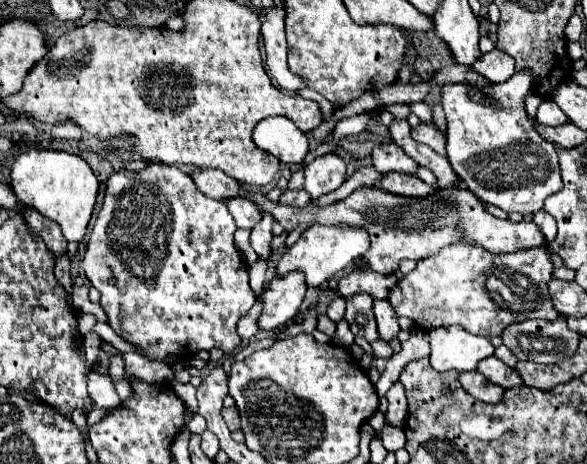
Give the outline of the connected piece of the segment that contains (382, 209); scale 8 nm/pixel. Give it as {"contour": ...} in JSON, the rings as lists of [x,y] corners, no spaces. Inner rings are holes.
{"contour":[[[201,169],[191,175],[197,187],[211,199],[227,201],[233,197],[245,197],[253,201],[257,207],[261,207],[265,213],[269,213],[275,221],[283,225],[285,233],[291,233],[299,225],[309,229],[311,225],[349,225],[349,227],[361,227],[371,237],[371,249],[361,255],[355,263],[371,267],[371,271],[381,275],[391,275],[399,269],[401,259],[425,259],[437,253],[441,247],[449,243],[457,243],[459,239],[483,245],[489,253],[501,255],[501,253],[515,253],[517,249],[531,249],[531,247],[543,247],[545,235],[535,227],[535,223],[513,223],[503,221],[493,215],[489,215],[483,209],[483,203],[469,191],[469,189],[439,189],[435,195],[423,197],[423,199],[411,199],[411,197],[399,197],[393,193],[387,193],[379,187],[363,187],[353,191],[347,199],[341,199],[327,207],[285,207],[279,203],[269,201],[263,193],[249,193],[243,189],[233,177],[225,175],[219,169]]]}

